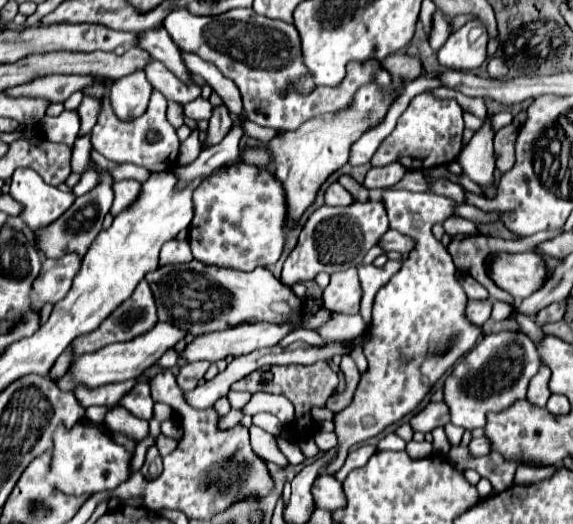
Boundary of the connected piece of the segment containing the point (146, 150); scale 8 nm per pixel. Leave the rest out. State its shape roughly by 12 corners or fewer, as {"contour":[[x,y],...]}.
{"contour":[[153,90],[143,116],[120,120],[108,97],[91,130],[107,160],[171,170],[179,138]]}

